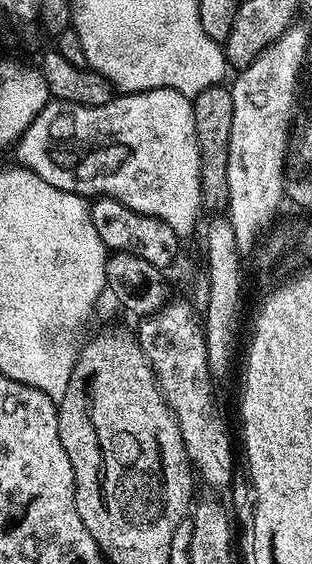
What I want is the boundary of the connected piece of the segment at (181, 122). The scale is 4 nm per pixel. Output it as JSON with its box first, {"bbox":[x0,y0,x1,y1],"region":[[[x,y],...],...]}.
{"bbox":[16,88,204,238],"region":[[[171,88],[118,94],[104,106],[92,106],[91,108],[79,104],[69,104],[63,100],[51,99],[50,103],[44,106],[44,110],[40,110],[40,114],[34,119],[32,126],[28,126],[28,130],[16,145],[16,151],[18,151],[17,163],[21,167],[32,169],[40,178],[44,178],[44,182],[48,182],[48,186],[56,186],[60,190],[71,192],[83,198],[119,200],[124,206],[128,206],[140,214],[155,216],[164,222],[168,222],[168,226],[172,226],[172,230],[176,230],[179,238],[192,235],[194,227],[198,224],[198,215],[203,215],[204,209],[202,207],[202,195],[200,194],[200,146],[196,142],[194,105],[191,97],[180,94]]]}

